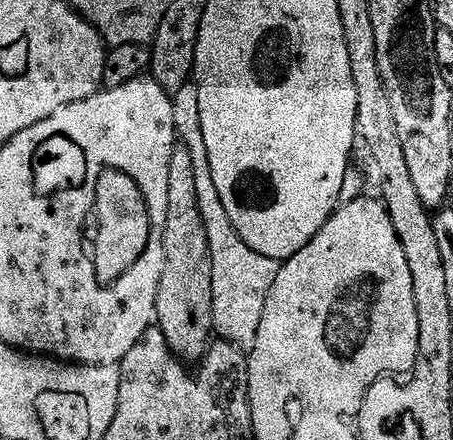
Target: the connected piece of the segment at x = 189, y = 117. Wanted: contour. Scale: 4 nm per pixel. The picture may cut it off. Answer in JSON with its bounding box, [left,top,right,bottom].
[172,83,279,351]

